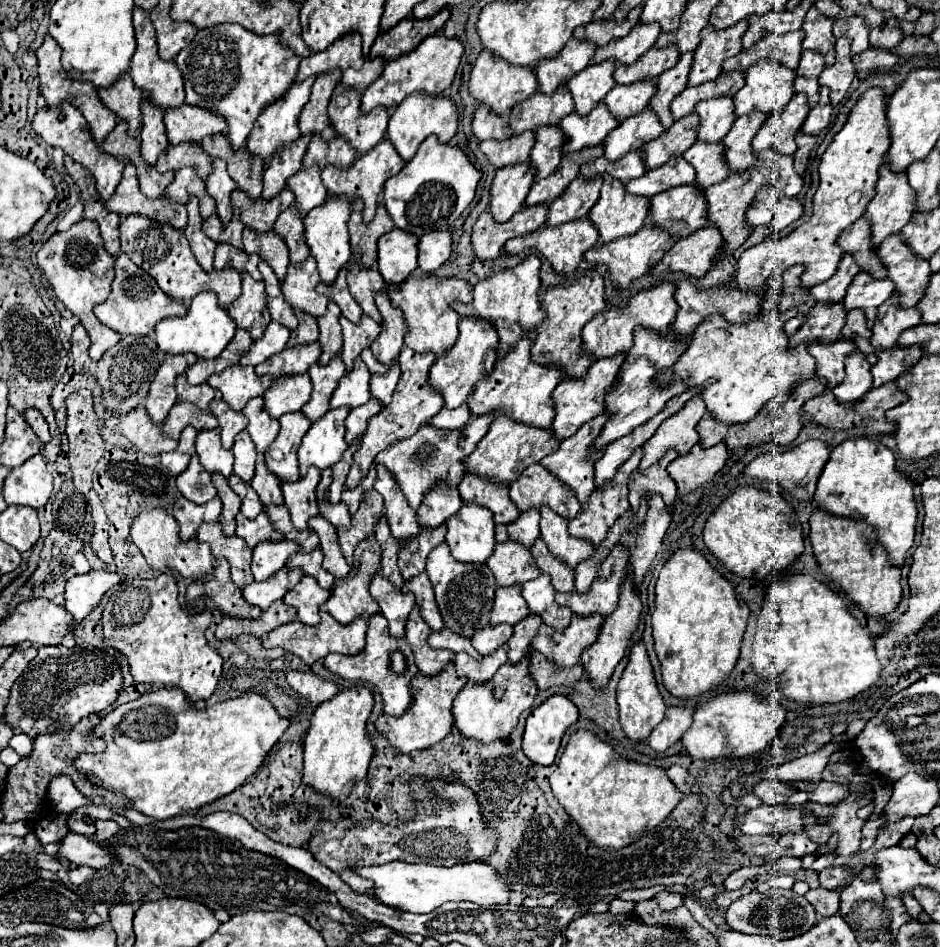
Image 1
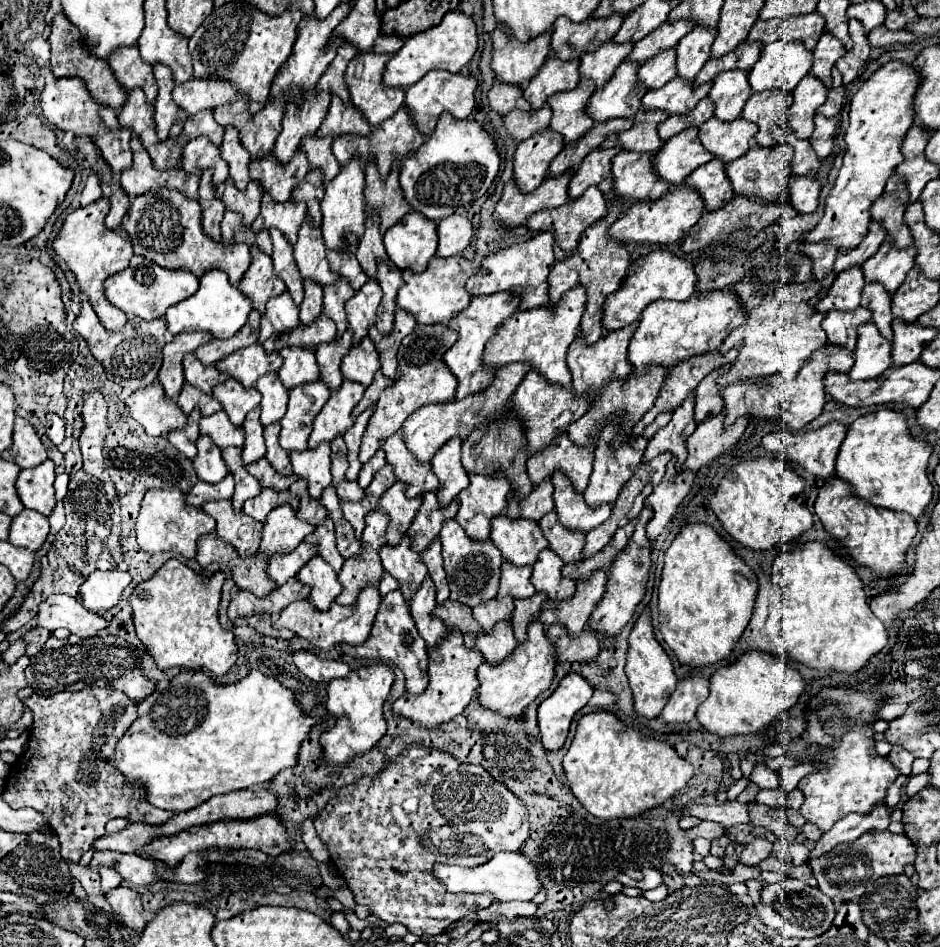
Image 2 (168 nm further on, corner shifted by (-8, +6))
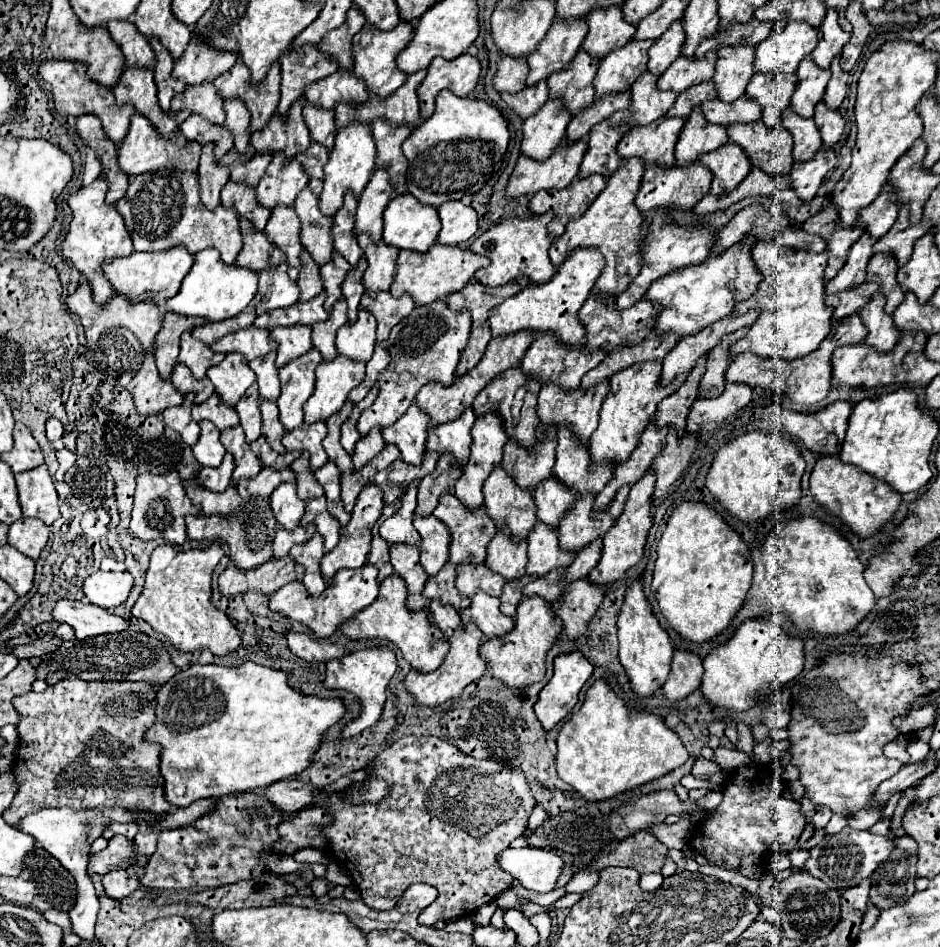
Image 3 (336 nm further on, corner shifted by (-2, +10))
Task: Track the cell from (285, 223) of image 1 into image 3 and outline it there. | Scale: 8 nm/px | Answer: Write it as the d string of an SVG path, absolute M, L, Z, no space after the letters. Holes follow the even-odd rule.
M316 141L310 143L310 147L304 153L298 153L296 159L302 163L304 171L310 177L310 187L314 191L314 195L320 195L322 191L322 177L324 177L324 165L328 161L328 149Z

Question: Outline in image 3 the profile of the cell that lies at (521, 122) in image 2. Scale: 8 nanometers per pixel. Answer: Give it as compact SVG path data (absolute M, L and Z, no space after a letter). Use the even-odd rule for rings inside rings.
M538 81L538 85L524 87L518 93L502 93L502 99L522 119L526 119L526 117L534 115L534 111L538 111L538 107L542 107L548 101L548 85L546 85L546 81Z

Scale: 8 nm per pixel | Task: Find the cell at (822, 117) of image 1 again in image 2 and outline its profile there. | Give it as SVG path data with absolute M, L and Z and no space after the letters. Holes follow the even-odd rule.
M836 69L832 71L832 77L834 77L834 85L832 85L832 89L828 91L828 99L826 99L824 105L818 107L818 113L824 115L824 117L828 117L828 119L840 113L840 109L842 109L842 101L844 101L842 77L840 77L840 73L838 73Z

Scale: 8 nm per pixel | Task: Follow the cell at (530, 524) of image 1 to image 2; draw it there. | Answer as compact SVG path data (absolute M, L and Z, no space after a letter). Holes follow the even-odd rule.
M552 481L534 487L534 491L524 501L512 501L508 495L508 509L504 511L510 519L530 519L540 521L546 513L552 511Z

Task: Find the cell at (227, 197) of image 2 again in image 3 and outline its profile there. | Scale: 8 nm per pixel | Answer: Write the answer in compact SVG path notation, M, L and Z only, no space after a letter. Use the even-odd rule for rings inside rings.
M230 149L222 157L222 163L230 167L230 179L248 183L252 187L256 187L258 181L264 177L264 171L266 171L266 167L268 167L270 161L272 161L270 153L256 153L252 159L242 161L240 153L236 149Z

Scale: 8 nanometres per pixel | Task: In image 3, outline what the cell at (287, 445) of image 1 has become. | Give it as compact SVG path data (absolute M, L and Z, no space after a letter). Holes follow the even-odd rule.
M310 349L302 357L286 363L280 369L280 397L278 397L278 409L280 409L280 421L286 427L286 431L296 429L304 421L304 403L314 391L314 369L322 361L322 355L318 349Z

